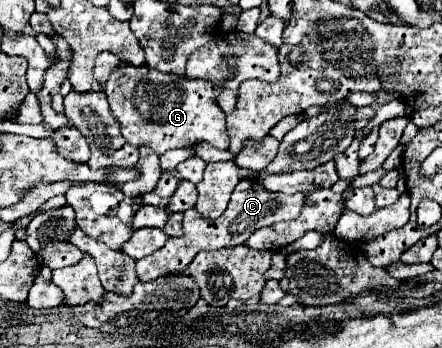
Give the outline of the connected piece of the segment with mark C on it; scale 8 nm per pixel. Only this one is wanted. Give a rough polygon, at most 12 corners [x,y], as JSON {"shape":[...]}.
{"shape":[[241,179],[217,219],[183,213],[183,235],[137,261],[141,281],[183,271],[199,251],[243,245],[295,219],[305,193]]}

